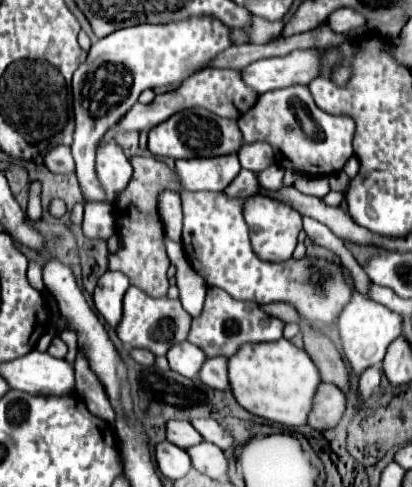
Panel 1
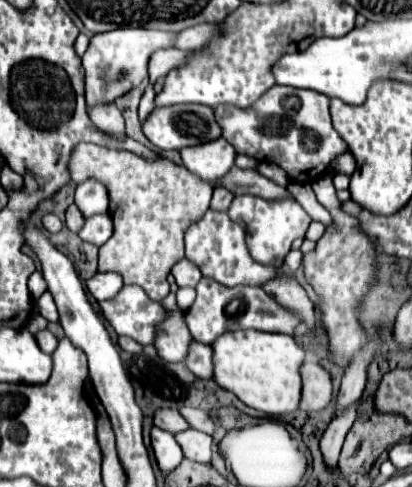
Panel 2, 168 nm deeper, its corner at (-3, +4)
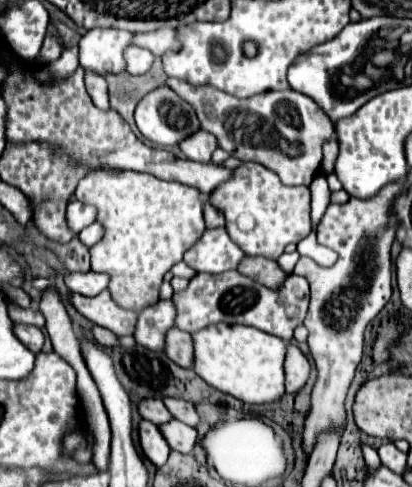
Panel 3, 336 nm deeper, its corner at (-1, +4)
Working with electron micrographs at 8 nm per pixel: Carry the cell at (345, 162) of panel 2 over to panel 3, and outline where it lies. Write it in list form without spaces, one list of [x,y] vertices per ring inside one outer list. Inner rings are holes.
[[[329,140],[323,144],[323,170],[329,174],[333,172],[333,162],[337,158],[337,142]]]

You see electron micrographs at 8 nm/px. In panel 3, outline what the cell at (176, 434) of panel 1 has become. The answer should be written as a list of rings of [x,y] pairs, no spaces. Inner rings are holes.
[[[145,398],[145,400],[141,400],[139,404],[137,404],[137,410],[139,410],[139,414],[145,418],[145,420],[149,420],[149,422],[153,422],[153,424],[165,424],[165,422],[169,422],[169,418],[173,418],[171,414],[169,414],[169,410],[165,408],[165,404],[161,402],[161,400],[155,400],[155,398]]]

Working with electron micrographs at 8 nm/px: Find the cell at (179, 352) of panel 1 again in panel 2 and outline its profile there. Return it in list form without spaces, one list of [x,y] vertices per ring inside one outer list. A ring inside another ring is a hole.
[[[175,293],[168,294],[167,298],[163,300],[163,306],[171,308],[171,312],[175,312],[175,316],[171,316],[171,320],[167,320],[167,324],[163,324],[163,328],[159,328],[159,336],[155,338],[155,348],[163,360],[175,362],[175,358],[187,358],[193,336],[185,326],[183,312],[177,308]]]

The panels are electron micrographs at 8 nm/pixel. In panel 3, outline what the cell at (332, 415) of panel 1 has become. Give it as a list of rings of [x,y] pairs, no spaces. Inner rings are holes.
[[[287,344],[285,354],[285,392],[299,392],[309,378],[309,362],[295,344]]]

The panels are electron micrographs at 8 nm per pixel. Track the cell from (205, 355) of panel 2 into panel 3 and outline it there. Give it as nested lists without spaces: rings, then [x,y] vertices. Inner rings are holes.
[[[169,328],[165,334],[165,354],[179,366],[193,366],[193,340],[189,332],[181,332],[179,328]]]

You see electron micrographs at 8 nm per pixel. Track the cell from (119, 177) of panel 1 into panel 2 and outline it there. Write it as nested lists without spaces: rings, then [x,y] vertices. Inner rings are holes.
[[[103,104],[99,108],[93,108],[89,112],[89,118],[103,134],[107,134],[111,138],[125,136],[125,122],[115,104]]]

